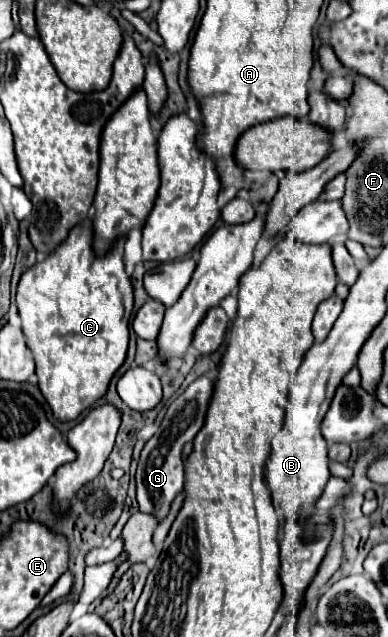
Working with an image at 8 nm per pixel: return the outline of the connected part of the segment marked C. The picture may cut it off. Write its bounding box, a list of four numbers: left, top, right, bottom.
[17,223,133,423]

